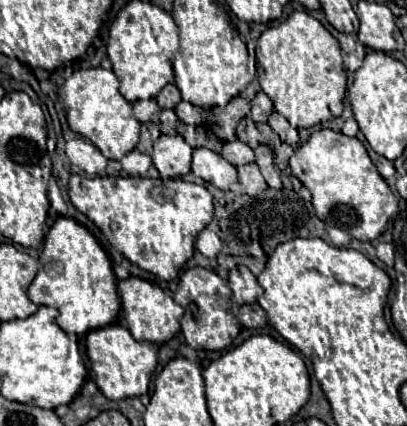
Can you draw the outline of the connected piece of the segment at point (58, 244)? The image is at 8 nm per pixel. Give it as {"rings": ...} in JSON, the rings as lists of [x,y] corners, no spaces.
{"rings":[[[59,217],[45,237],[43,253],[39,257],[39,273],[29,285],[29,299],[35,305],[59,309],[57,325],[67,335],[85,335],[91,329],[111,325],[121,309],[117,277],[109,257],[99,247],[95,237],[69,217]]]}

